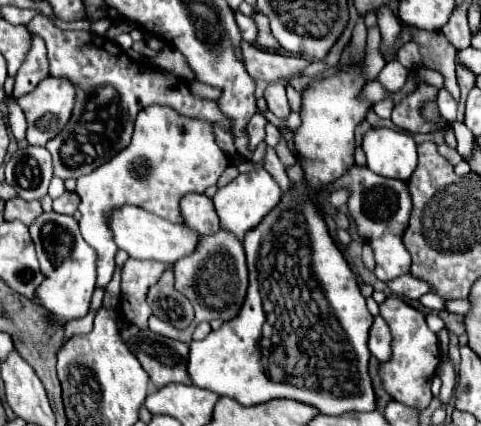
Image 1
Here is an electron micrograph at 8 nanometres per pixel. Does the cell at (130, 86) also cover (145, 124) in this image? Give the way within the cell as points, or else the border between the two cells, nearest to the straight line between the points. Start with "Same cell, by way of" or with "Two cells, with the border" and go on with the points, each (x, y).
Two cells, with the border (85, 176), (96, 170), (98, 166), (109, 162), (118, 152), (127, 148), (136, 116), (148, 106), (169, 106), (182, 116), (212, 123)

